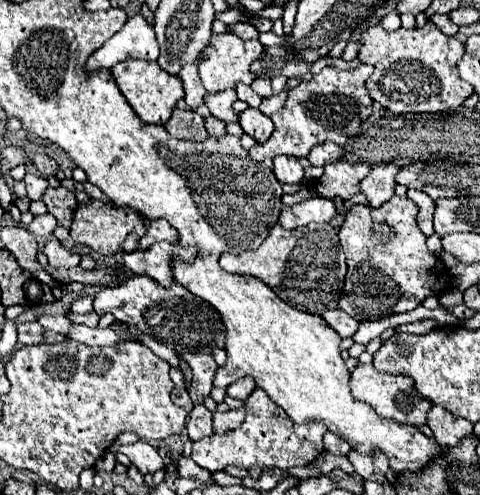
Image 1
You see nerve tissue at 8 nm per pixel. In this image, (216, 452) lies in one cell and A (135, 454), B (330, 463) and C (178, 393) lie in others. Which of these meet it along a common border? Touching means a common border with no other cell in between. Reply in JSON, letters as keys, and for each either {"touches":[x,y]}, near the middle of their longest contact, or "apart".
{"A":"apart","B":{"touches":[316,457]},"C":"apart"}

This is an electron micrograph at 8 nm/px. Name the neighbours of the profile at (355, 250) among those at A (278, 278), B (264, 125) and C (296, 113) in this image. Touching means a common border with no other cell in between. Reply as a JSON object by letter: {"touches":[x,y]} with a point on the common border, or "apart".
{"A":{"touches":[345,264]},"B":"apart","C":"apart"}

